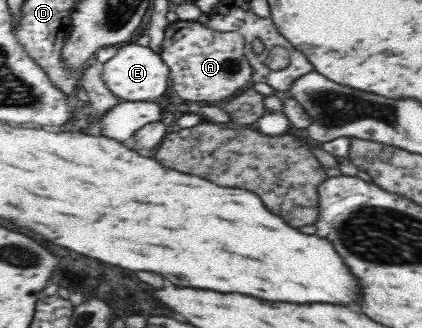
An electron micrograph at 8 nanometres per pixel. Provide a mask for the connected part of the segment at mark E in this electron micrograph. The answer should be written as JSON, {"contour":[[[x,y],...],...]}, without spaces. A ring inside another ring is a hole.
{"contour":[[[137,43],[122,44],[115,56],[98,66],[106,86],[124,101],[156,101],[156,98],[166,94],[171,84],[170,69],[160,53]]]}

